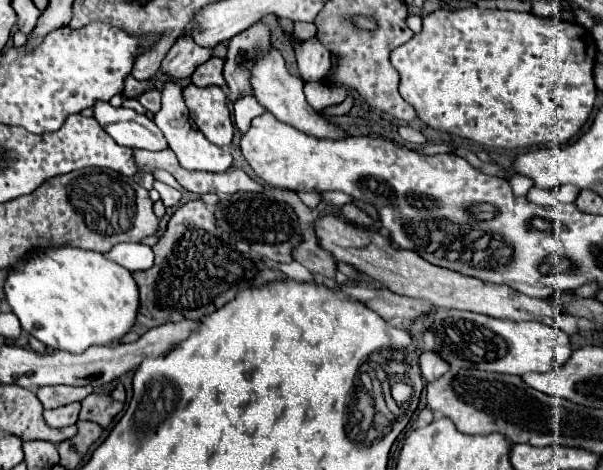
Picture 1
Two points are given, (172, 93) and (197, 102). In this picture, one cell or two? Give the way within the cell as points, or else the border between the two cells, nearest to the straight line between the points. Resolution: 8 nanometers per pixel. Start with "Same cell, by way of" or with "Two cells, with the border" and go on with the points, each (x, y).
Two cells, with the border (184, 89), (184, 98), (189, 115), (199, 128), (199, 131), (211, 143), (224, 148), (228, 147)

